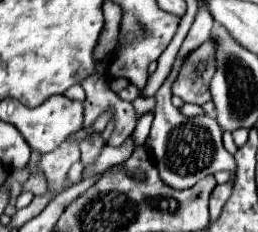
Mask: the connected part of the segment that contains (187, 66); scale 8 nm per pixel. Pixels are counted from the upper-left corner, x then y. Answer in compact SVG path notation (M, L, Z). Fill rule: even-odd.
M213 39L201 43L189 57L183 59L181 69L171 85L171 93L181 97L185 103L203 105L211 101L209 83L213 79L213 73L217 71L215 65L215 49L217 43Z

